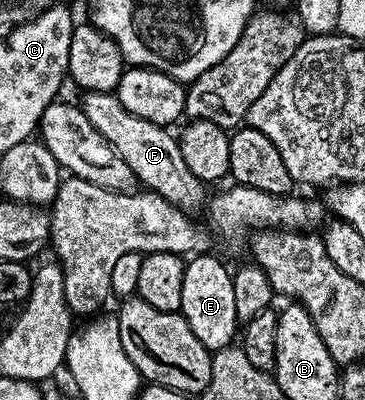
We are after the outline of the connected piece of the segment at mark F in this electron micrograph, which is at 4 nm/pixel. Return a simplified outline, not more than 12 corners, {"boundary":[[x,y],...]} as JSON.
{"boundary":[[114,93],[82,95],[85,116],[144,187],[188,212],[208,187],[166,126]]}

